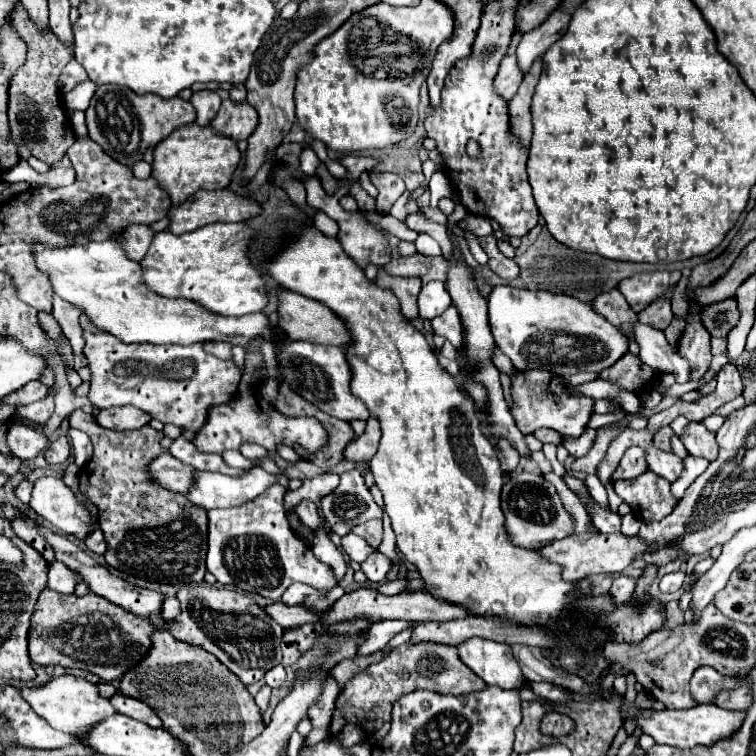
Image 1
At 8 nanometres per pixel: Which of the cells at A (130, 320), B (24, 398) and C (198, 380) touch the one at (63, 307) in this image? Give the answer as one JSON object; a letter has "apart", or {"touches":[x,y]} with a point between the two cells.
{"A":{"touches":[70,302]},"B":"apart","C":{"touches":[83,343]}}

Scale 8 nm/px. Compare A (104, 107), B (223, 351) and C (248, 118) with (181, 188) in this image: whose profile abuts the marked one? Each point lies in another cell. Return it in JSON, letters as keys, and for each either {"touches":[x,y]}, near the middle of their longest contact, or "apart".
{"A":{"touches":[173,131]},"B":"apart","C":{"touches":[222,134]}}

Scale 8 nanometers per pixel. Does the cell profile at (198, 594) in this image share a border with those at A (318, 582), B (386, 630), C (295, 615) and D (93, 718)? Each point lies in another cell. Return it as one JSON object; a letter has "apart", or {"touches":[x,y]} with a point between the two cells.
{"A":{"touches":[234,588]},"B":"apart","C":{"touches":[273,619]},"D":"apart"}

